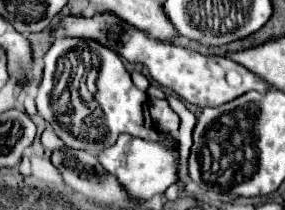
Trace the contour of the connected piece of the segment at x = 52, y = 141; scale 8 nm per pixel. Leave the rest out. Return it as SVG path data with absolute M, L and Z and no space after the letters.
M47 128L42 136L41 143L45 147L45 149L53 151L55 149L59 149L59 147L65 147L63 143L61 143L61 139L57 137L52 129Z

